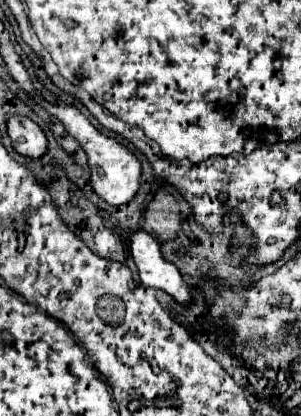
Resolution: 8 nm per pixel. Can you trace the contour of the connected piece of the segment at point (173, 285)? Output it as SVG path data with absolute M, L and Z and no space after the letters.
M144 230L130 232L130 250L144 286L166 290L180 304L190 302L190 290L184 284L180 272L176 270L174 264L162 258L158 242L148 232Z

